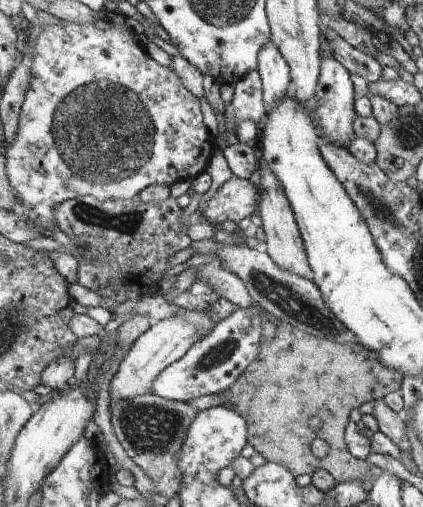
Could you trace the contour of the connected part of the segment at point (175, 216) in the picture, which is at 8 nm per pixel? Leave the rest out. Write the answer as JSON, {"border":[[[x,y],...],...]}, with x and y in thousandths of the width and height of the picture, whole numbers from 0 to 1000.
{"border":[[[194,385],[191,391],[154,396],[135,406],[135,438],[154,462],[165,467],[243,469],[248,485],[267,489],[262,497],[272,501],[267,521],[210,521],[191,507],[184,517],[196,517],[196,525],[187,523],[182,531],[184,560],[251,588],[253,596],[241,606],[255,611],[300,592],[305,576],[343,584],[359,574],[364,582],[376,582],[374,560],[381,546],[390,548],[395,533],[409,527],[400,521],[404,507],[461,481],[447,469],[442,452],[463,438],[466,428],[452,430],[444,442],[430,442],[433,412],[409,389],[385,398],[340,398],[331,385],[314,394],[234,394],[217,385]]]}

